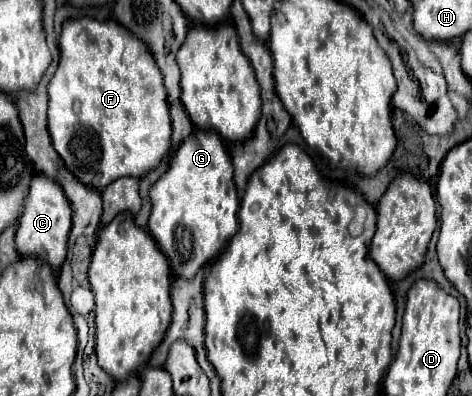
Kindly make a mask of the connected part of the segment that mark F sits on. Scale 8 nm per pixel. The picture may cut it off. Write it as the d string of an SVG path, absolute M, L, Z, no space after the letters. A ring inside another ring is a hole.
M82 18L82 20L66 20L62 26L62 34L60 34L60 64L48 84L48 132L52 138L52 146L54 150L60 154L60 158L64 160L66 168L86 186L102 190L108 184L112 184L114 180L122 178L122 176L134 176L140 178L144 174L148 174L150 170L154 170L160 160L164 158L164 154L168 154L170 150L170 114L168 114L168 102L166 102L166 88L164 88L164 76L160 72L160 68L154 64L154 58L150 56L146 44L142 44L142 40L138 40L138 36L134 36L132 32L126 32L126 28L122 28L122 24L108 20L108 22L98 22L92 18Z

